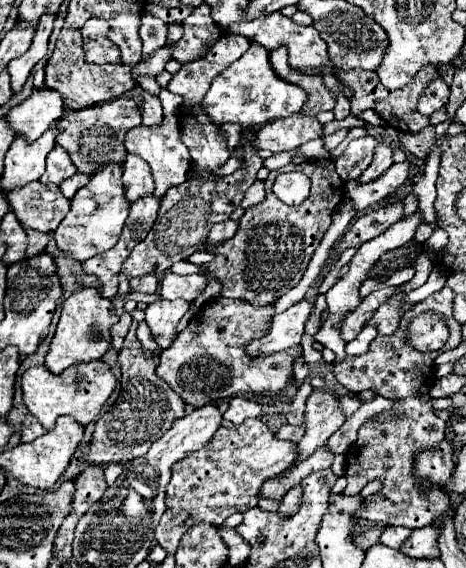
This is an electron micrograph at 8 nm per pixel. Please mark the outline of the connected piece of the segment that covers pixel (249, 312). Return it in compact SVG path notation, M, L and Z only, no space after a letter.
M227 297L209 301L193 315L187 329L177 335L175 343L161 351L157 375L193 407L229 397L245 397L249 393L257 397L279 397L293 383L293 363L303 349L293 347L283 353L259 357L251 357L245 349L253 339L261 339L269 331L273 315L273 305L253 307L247 301Z

